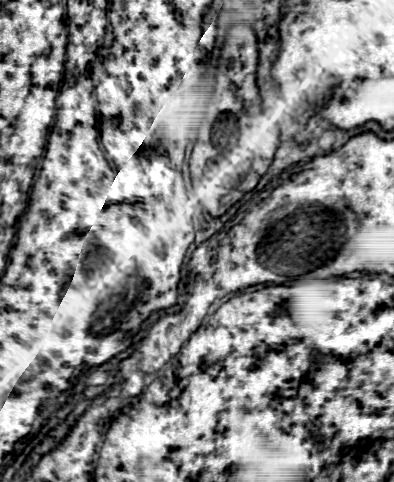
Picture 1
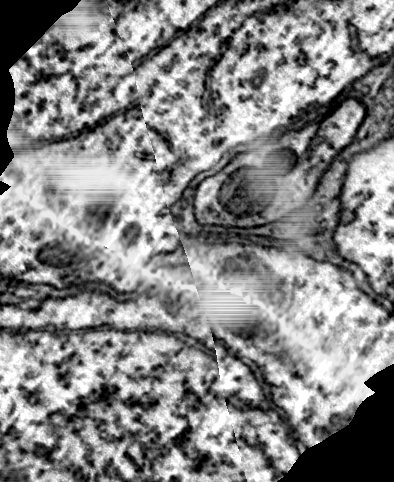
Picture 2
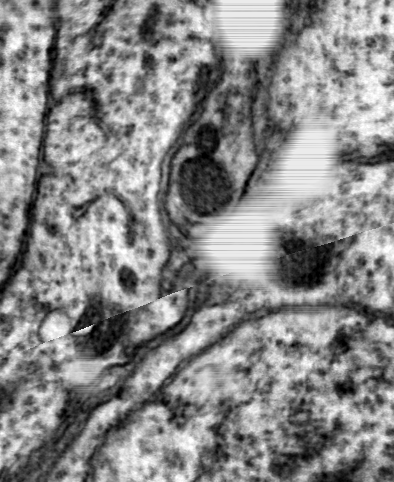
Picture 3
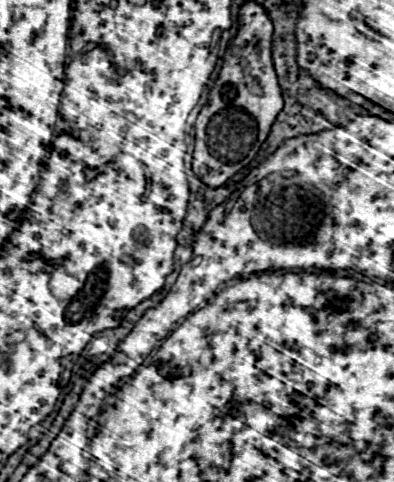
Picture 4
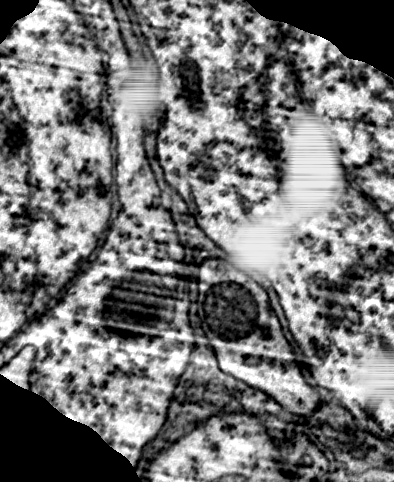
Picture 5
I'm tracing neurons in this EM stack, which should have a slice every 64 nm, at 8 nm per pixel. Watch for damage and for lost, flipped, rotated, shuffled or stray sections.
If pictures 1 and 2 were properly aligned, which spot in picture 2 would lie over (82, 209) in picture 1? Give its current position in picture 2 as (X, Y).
(153, 109)

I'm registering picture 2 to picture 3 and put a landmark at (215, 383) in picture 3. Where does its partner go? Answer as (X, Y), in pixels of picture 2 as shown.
(113, 366)

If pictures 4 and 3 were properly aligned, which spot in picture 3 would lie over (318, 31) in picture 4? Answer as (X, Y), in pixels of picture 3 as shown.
(299, 83)

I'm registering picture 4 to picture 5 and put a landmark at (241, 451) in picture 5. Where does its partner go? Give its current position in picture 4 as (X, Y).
(336, 37)

